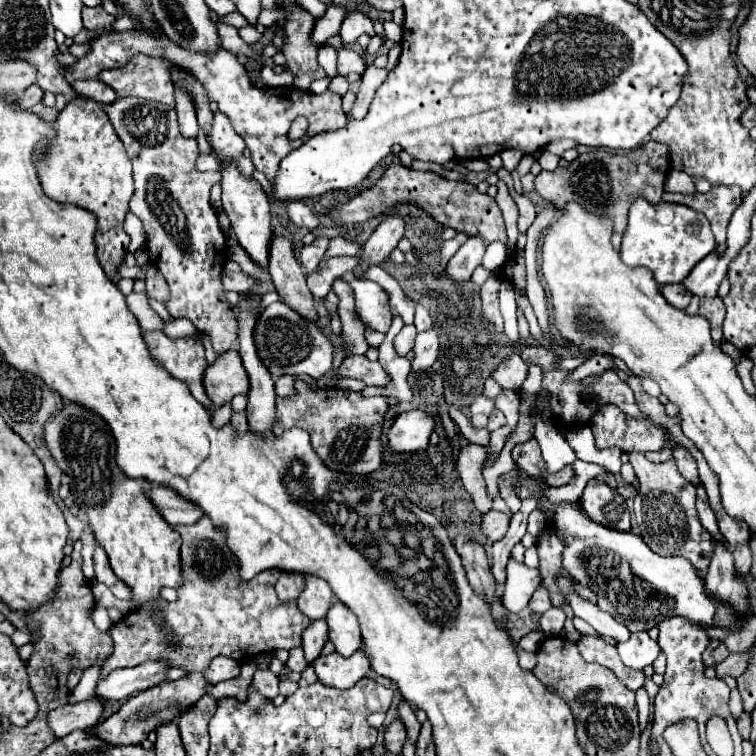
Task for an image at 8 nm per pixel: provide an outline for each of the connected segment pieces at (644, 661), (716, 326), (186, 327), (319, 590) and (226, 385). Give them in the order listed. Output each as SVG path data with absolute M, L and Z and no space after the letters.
M647 632L631 634L631 638L627 642L617 644L617 650L619 650L621 662L635 670L643 670L645 666L653 664L653 660L661 652L659 644L655 640L651 640Z
M717 296L715 300L701 300L699 316L705 316L711 324L711 336L719 344L723 340L723 320L725 320L725 306L723 300Z
M169 318L165 320L165 330L163 330L169 338L197 338L197 330L189 320L183 318Z
M307 576L305 590L299 596L297 606L309 620L323 620L335 600L337 598L333 596L325 580L319 580L317 576Z
M227 350L223 356L207 366L203 374L203 386L209 400L219 408L237 394L249 392L249 378L243 368L241 356L237 350Z

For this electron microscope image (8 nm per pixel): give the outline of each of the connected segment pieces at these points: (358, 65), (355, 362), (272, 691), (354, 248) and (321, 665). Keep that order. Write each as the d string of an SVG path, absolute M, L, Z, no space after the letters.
M339 48L337 50L337 72L341 76L345 74L351 74L351 72L357 72L357 74L363 74L365 72L365 60L361 58L361 54L357 54L355 50L349 50L349 48Z
M347 356L339 368L331 368L327 376L319 378L319 388L335 388L335 382L339 378L357 378L363 380L369 386L387 386L389 376L381 368L379 362L371 362L365 356Z
M269 668L267 670L257 670L255 676L253 676L253 682L251 682L255 692L259 692L265 698L275 698L279 694L277 684L279 684L279 678Z
M341 236L331 238L331 244L329 244L327 252L325 252L325 260L331 258L331 256L337 256L337 254L341 256L341 254L351 254L351 252L354 252L354 256L356 256L360 248L361 246L357 244L357 242L345 240L345 238L341 238Z
M361 650L349 658L343 658L337 652L333 652L329 656L319 656L313 662L313 668L315 668L321 684L325 684L329 688L345 690L345 688L355 686L359 682L359 678L363 678L369 672L371 666L369 666L367 654Z

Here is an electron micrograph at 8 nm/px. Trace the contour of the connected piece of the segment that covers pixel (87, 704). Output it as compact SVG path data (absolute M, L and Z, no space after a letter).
M89 698L79 704L67 704L63 708L55 708L47 716L47 724L55 738L63 738L73 730L93 728L103 712L103 700Z

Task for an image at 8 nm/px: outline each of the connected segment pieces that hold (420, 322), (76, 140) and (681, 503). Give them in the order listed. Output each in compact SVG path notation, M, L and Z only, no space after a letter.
M415 302L415 326L417 326L417 330L423 332L423 330L427 330L431 324L433 324L433 318L431 318L429 310L425 308L425 304Z
M77 96L75 100L71 100L59 112L55 126L57 126L57 138L53 138L47 146L39 144L39 148L43 148L43 150L39 152L39 156L35 156L35 168L37 168L39 182L51 200L57 200L63 204L75 204L75 206L81 206L95 214L95 218L97 218L97 234L95 234L97 258L99 258L105 274L109 274L109 278L117 280L117 270L123 264L123 258L129 248L129 234L123 230L123 220L125 220L125 214L129 212L129 200L133 196L131 160L127 158L123 142L115 134L111 122L109 122L109 116L103 110L103 104L99 104L91 98Z
M633 452L629 456L631 466L641 482L641 488L635 496L635 520L641 528L641 538L649 544L653 552L659 556L683 556L687 558L697 570L705 572L715 552L715 544L711 534L701 526L697 510L695 510L695 486L681 476L675 466L675 460L669 458L667 462L655 464L649 462L643 454Z

